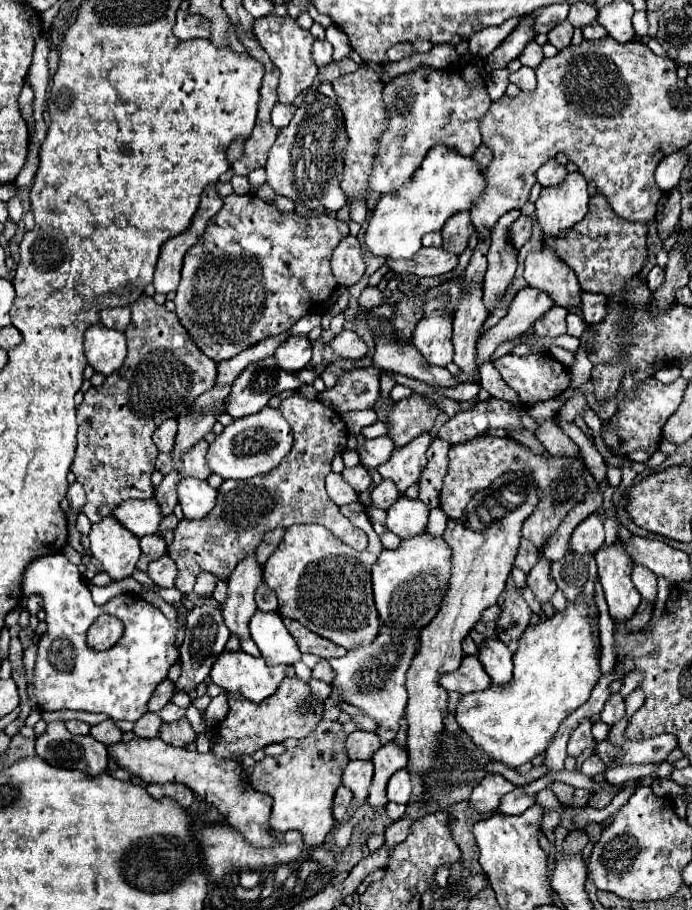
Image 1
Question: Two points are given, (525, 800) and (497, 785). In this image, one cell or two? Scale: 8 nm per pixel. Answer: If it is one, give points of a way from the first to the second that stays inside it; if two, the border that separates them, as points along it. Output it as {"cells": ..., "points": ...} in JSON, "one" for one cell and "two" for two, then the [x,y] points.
{"cells":"two","points":[[498,811],[503,796],[515,790],[516,787]]}

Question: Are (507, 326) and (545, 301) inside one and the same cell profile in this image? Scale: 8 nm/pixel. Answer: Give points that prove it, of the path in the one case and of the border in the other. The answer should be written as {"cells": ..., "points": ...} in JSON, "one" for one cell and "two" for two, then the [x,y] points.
{"cells":"one","points":[[524,311]]}

